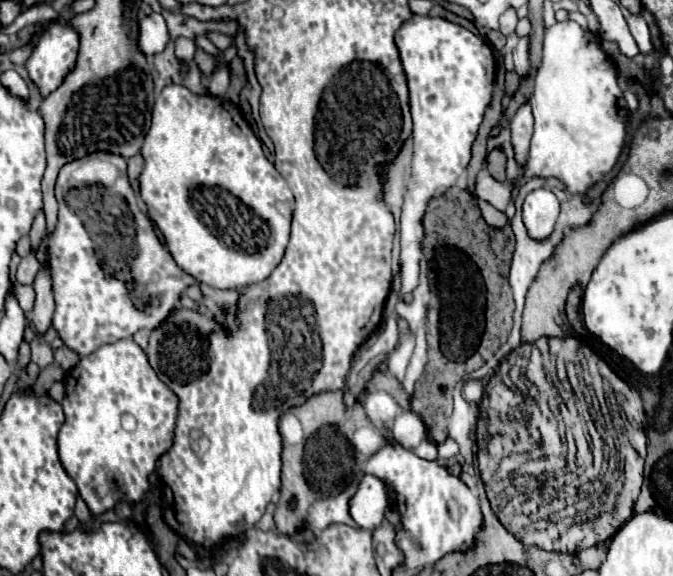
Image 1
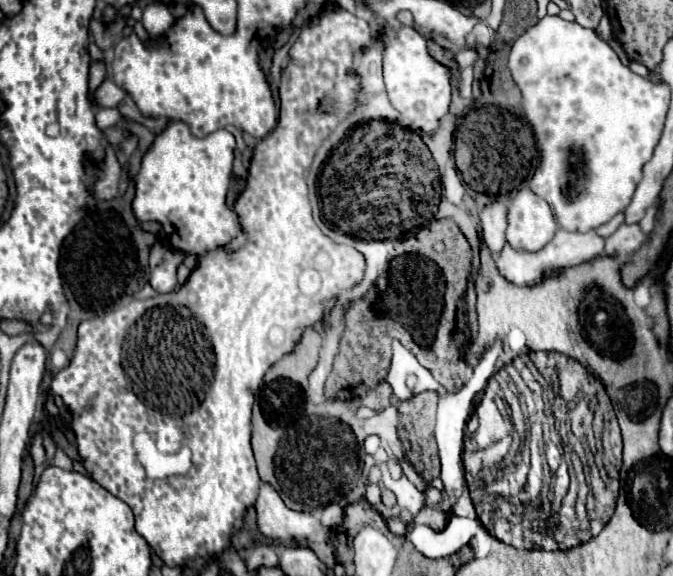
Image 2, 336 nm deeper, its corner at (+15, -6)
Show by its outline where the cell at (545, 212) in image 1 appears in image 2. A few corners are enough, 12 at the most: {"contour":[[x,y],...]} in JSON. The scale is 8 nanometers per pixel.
{"contour":[[528,186],[508,196],[506,240],[540,250],[558,224]]}

